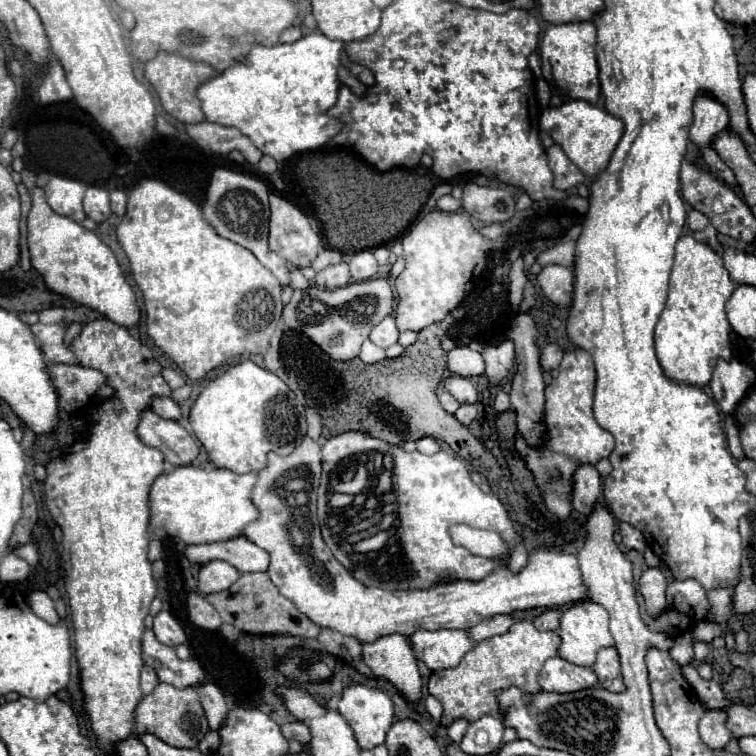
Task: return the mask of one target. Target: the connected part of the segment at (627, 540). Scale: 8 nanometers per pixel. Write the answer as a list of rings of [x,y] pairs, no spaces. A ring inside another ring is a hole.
[[[619,522],[619,532],[621,532],[621,538],[623,538],[625,548],[633,548],[633,550],[637,550],[637,552],[645,552],[647,544],[645,544],[645,540],[643,540],[643,534],[641,534],[637,528],[633,528],[631,524]]]

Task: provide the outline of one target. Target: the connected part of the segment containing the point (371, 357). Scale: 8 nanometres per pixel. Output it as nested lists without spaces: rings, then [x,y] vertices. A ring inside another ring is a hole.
[[[365,340],[363,346],[361,346],[361,354],[359,354],[359,358],[361,358],[365,364],[375,364],[375,362],[385,360],[387,356],[385,356],[385,350],[383,350],[383,348],[375,346],[371,340]]]

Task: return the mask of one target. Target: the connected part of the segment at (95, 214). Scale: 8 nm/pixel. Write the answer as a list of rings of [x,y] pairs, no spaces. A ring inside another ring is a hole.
[[[89,186],[83,198],[83,208],[85,214],[89,218],[93,218],[95,222],[103,222],[111,216],[111,208],[109,208],[109,192],[97,186]]]

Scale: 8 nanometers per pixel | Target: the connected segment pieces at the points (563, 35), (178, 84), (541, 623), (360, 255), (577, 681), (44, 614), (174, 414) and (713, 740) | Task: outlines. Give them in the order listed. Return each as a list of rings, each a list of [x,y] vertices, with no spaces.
[[[593,22],[551,24],[541,38],[539,54],[543,62],[551,64],[551,74],[555,84],[573,100],[585,100],[589,104],[597,104],[601,100],[599,64],[595,46],[597,46],[597,28]]]
[[[157,52],[157,56],[145,64],[145,78],[157,90],[163,108],[167,110],[167,114],[171,114],[173,118],[177,118],[183,124],[193,124],[193,122],[205,120],[203,112],[201,112],[201,104],[195,96],[195,90],[199,84],[203,84],[205,80],[209,80],[217,74],[219,72],[215,68],[211,68],[209,64],[193,62],[189,58],[183,58],[179,54],[171,54],[171,52]]]
[[[545,610],[541,616],[533,620],[535,628],[539,630],[557,630],[559,628],[559,612],[557,610]]]
[[[369,250],[351,254],[349,256],[349,266],[351,266],[351,278],[357,280],[357,282],[373,278],[379,270],[379,264],[377,264],[377,260],[373,258],[373,254]]]
[[[561,656],[549,658],[539,672],[539,684],[545,692],[577,692],[595,686],[597,676],[591,668],[575,666]]]
[[[33,592],[31,596],[29,596],[29,606],[31,606],[31,610],[39,616],[39,618],[43,618],[43,620],[47,620],[49,624],[57,624],[61,618],[57,616],[57,612],[55,612],[55,602],[45,594],[45,592]]]
[[[155,398],[151,404],[151,410],[167,420],[179,420],[181,418],[181,410],[179,404],[173,398]]]
[[[707,710],[699,722],[699,736],[709,748],[723,748],[731,740],[731,732],[725,726],[727,716],[723,712]]]

